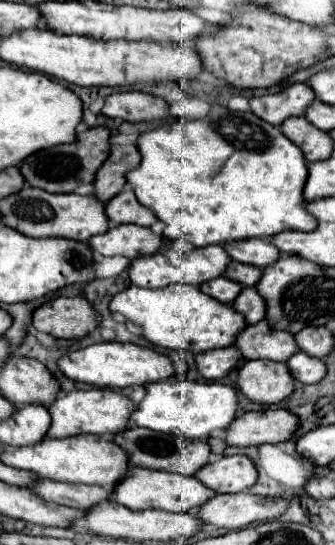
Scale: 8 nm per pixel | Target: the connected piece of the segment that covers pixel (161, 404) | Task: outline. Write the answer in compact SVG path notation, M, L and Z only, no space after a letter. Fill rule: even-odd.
M163 380L147 384L147 396L137 404L131 420L137 426L151 428L155 432L165 432L183 438L207 440L213 432L229 428L237 418L239 398L233 386L221 382L189 382L189 380Z

